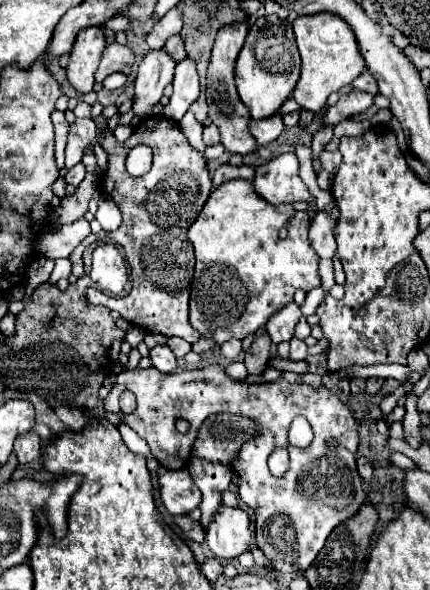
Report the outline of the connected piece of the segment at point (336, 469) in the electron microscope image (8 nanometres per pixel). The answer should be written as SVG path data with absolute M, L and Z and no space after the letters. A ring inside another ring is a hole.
M220 364L174 374L162 374L156 368L134 368L116 376L116 384L104 400L104 408L118 414L138 432L162 466L174 470L188 464L194 441L208 416L232 412L250 418L256 424L252 438L242 444L238 456L232 460L232 470L240 480L240 500L248 504L256 516L256 546L270 560L270 568L276 574L304 574L324 548L332 528L354 516L368 500L356 470L358 424L352 412L326 386L314 388L308 384L290 384L286 380L248 386L230 380ZM124 390L134 392L138 400L138 408L128 416L124 416L118 406L118 396ZM296 416L306 416L314 430L314 440L304 450L288 442L288 430ZM178 418L190 424L186 434L174 428ZM330 440L334 440L336 446L330 446ZM276 448L286 448L290 456L290 468L280 478L272 476L266 468L266 460Z

